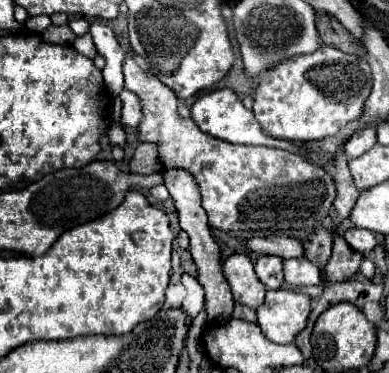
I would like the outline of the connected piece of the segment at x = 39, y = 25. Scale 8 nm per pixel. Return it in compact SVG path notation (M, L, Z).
M29 16L25 20L25 28L29 32L37 32L37 34L41 34L49 24L51 24L51 20L47 16Z

